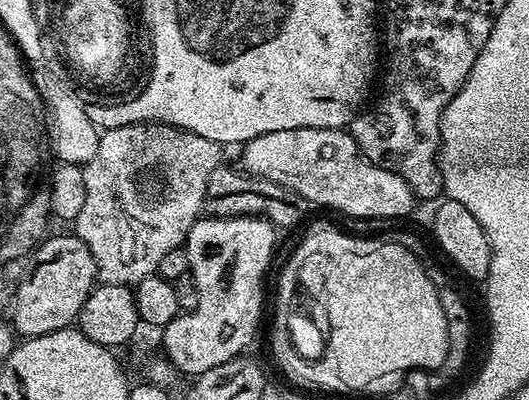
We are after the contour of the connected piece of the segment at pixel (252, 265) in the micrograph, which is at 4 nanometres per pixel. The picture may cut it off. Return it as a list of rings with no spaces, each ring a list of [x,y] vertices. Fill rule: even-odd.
[[[231,215],[225,219],[201,217],[192,226],[186,240],[186,250],[188,252],[188,270],[192,272],[193,279],[198,287],[198,307],[193,311],[177,315],[174,321],[170,321],[162,328],[162,335],[164,335],[163,358],[169,359],[181,376],[195,377],[201,375],[206,373],[206,369],[214,369],[214,365],[222,365],[222,361],[230,361],[243,356],[247,352],[244,350],[251,345],[252,338],[255,337],[256,330],[260,327],[260,314],[264,311],[264,274],[267,273],[268,266],[272,263],[272,250],[276,247],[276,235],[278,235],[277,228],[258,215]]]

